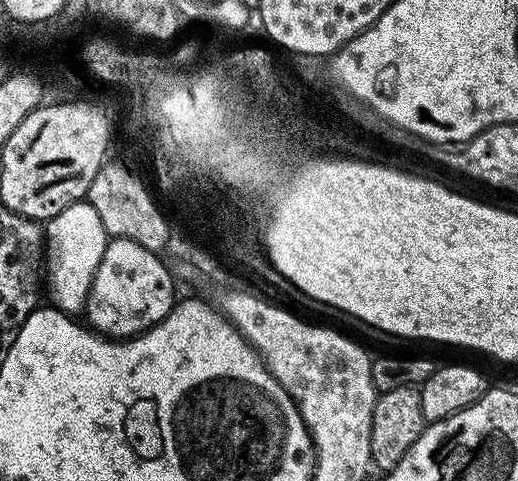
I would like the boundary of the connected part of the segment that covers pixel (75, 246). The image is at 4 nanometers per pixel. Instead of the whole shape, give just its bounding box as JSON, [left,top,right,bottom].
[44,200,110,315]

